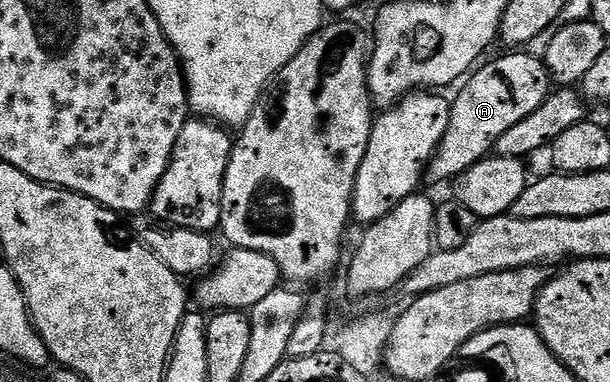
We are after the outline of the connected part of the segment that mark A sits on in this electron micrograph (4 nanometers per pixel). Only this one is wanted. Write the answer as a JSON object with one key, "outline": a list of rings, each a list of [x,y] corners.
{"outline":[[[511,50],[506,54],[508,56],[499,56],[491,61],[488,59],[482,66],[476,67],[458,89],[460,92],[456,94],[455,100],[453,96],[450,101],[449,130],[445,130],[445,138],[441,138],[430,164],[427,165],[425,180],[428,185],[443,184],[446,180],[447,183],[454,182],[461,174],[465,174],[465,170],[469,170],[477,162],[486,160],[494,153],[497,138],[501,138],[501,134],[509,134],[509,130],[513,130],[517,122],[525,122],[525,118],[529,118],[533,110],[541,110],[541,106],[551,95],[553,91],[551,76],[540,57],[530,56],[526,50]]]}

